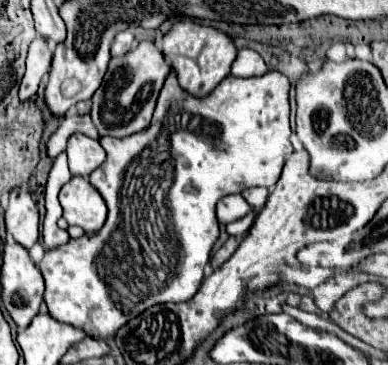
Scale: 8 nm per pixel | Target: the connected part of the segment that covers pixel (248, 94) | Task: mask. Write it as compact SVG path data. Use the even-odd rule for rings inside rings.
M267 71L261 77L247 77L247 79L227 77L225 81L221 81L221 85L217 85L217 89L209 97L205 97L205 101L197 101L195 97L189 97L189 93L181 93L181 87L177 85L177 79L171 73L165 79L165 85L161 89L161 97L157 99L157 109L155 109L155 115L153 115L149 129L143 129L141 133L135 133L133 137L125 137L121 141L113 141L113 137L101 137L99 141L101 141L103 149L107 151L107 159L101 167L97 167L91 173L91 183L101 193L101 197L105 199L105 203L109 207L109 217L107 217L107 223L101 231L85 233L77 241L69 239L65 245L61 245L53 251L45 251L45 257L41 261L41 273L45 279L45 303L47 303L47 309L53 311L53 317L59 317L59 321L65 321L69 325L79 325L91 337L107 339L119 327L123 327L129 319L137 317L139 313L143 313L145 309L149 309L161 301L187 301L189 297L193 297L193 293L197 291L197 285L203 279L203 267L209 263L211 249L219 237L219 223L215 219L217 201L229 193L241 193L247 187L273 187L281 175L281 169L285 165L285 157L293 153L293 145L289 141L289 137L291 137L289 89L291 89L291 83L283 73ZM171 171L173 171L173 183L171 183L169 193L167 193L167 205L159 205L159 185L165 181L165 175L167 177L171 175Z

